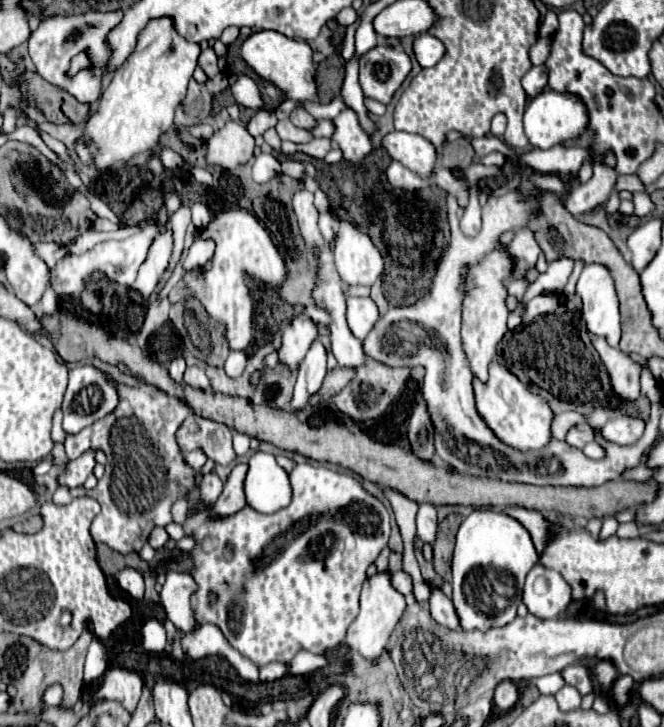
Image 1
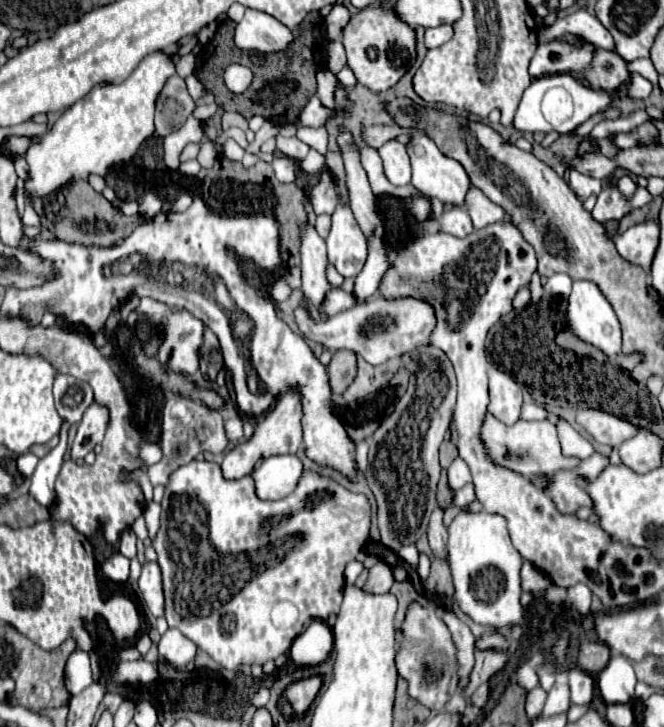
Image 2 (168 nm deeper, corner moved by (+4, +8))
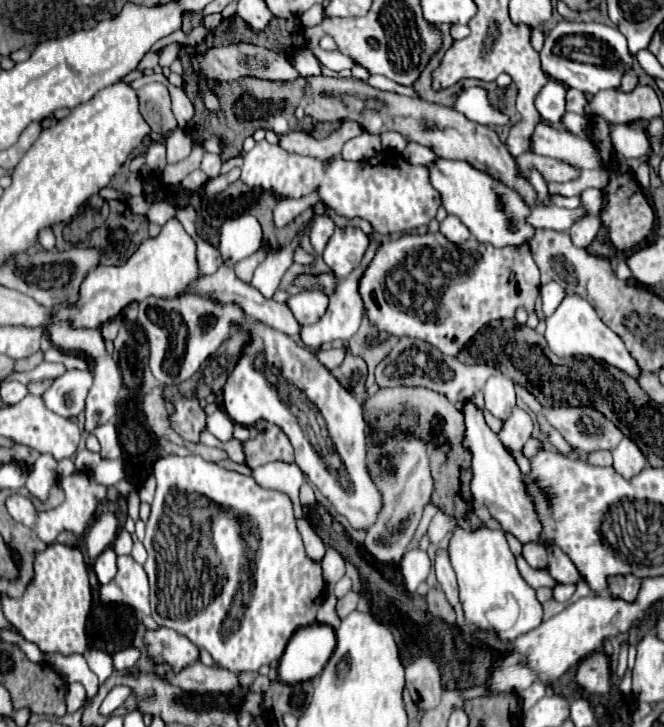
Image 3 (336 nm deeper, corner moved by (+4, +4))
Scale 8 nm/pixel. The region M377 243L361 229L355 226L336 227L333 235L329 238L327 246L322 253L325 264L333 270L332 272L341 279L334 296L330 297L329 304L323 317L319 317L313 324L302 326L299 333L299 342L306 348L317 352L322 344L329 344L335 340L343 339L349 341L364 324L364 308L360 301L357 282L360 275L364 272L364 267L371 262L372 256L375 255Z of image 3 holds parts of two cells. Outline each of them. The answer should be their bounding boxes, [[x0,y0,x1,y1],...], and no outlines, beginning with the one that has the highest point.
[[322,226,370,279],[299,238,377,352]]

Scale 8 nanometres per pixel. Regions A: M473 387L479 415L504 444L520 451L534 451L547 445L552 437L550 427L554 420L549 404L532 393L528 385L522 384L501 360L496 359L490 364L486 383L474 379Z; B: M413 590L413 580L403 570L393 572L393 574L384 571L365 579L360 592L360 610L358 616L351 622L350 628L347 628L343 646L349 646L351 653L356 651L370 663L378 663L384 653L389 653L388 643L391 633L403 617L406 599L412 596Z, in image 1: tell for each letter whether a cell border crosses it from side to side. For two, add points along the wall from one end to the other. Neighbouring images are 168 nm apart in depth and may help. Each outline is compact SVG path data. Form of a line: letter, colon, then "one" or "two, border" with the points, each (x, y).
A: one
B: two, border (390, 574), (390, 583), (406, 598)

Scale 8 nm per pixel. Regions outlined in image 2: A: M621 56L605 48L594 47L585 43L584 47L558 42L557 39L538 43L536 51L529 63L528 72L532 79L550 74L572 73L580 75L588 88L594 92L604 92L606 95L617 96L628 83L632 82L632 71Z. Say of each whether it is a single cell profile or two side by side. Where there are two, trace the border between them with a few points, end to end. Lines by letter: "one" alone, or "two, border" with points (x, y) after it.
A: two, border (593, 46), (591, 48), (590, 62), (580, 74)

